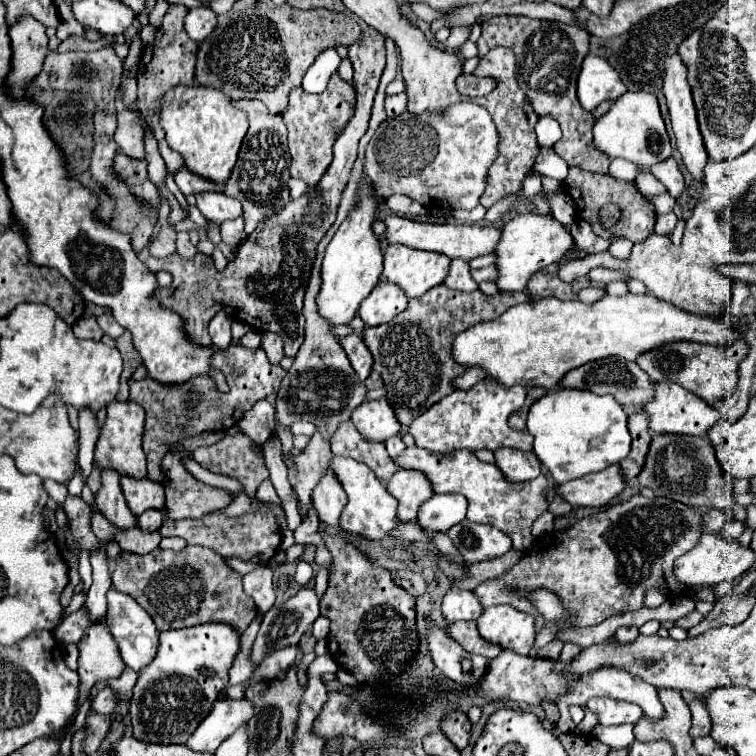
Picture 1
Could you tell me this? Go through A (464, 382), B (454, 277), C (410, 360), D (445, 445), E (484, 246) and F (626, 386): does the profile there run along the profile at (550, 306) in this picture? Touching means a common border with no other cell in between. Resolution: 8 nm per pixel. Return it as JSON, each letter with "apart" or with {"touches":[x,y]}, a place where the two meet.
{"A":{"touches":[477,369]},"B":"apart","C":{"touches":[476,324]},"D":{"touches":[504,385]},"E":"apart","F":{"touches":[595,360]}}

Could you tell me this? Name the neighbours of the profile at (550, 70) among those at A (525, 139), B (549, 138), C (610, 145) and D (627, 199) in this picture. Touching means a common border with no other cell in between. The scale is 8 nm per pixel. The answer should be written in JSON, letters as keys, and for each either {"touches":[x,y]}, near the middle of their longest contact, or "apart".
{"A":{"touches":[515,66]},"B":{"touches":[558,124]},"C":{"touches":[594,143]},"D":{"touches":[587,170]}}

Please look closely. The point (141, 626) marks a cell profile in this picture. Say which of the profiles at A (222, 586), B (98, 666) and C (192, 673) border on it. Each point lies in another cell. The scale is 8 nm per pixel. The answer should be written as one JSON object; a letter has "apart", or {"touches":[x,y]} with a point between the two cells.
{"A":{"touches":[140,606]},"B":{"touches":[114,640]},"C":{"touches":[156,653]}}

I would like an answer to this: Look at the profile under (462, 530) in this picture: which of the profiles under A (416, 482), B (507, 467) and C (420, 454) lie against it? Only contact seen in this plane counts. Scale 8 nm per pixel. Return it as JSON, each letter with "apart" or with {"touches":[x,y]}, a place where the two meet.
{"A":"apart","B":"apart","C":{"touches":[494,526]}}

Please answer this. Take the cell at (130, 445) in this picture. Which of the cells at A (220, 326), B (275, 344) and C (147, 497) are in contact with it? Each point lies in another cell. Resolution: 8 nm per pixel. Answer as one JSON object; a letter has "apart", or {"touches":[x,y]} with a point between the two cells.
{"A":"apart","B":"apart","C":{"touches":[134,477]}}

